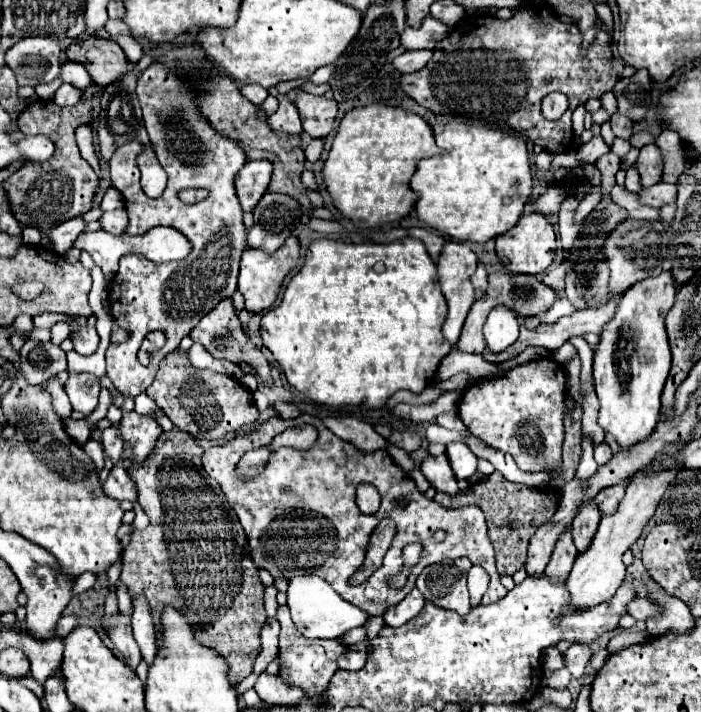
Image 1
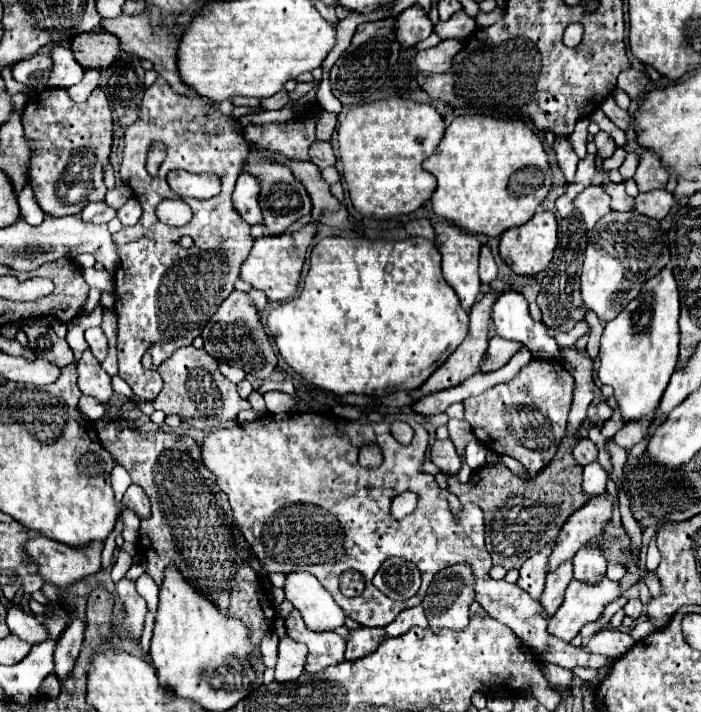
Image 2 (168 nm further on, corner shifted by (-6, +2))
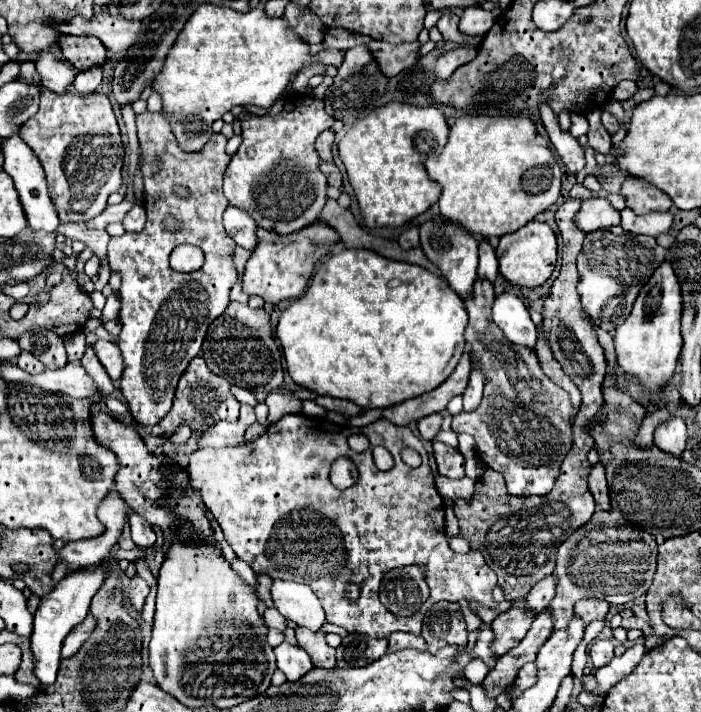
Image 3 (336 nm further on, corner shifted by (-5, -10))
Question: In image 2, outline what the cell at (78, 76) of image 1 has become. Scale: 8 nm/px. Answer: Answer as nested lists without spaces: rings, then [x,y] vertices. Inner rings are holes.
[[[53,46],[51,50],[51,60],[53,60],[53,72],[49,76],[47,86],[51,88],[71,88],[83,78],[83,68],[75,60],[73,52],[61,46]]]

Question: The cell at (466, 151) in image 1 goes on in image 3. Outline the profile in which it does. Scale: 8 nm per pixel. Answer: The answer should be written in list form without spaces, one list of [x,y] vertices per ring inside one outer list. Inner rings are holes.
[[[460,116],[460,118],[456,120],[456,124],[452,126],[452,130],[450,130],[450,136],[448,136],[448,142],[446,142],[442,154],[440,154],[438,158],[426,160],[426,172],[428,172],[428,176],[442,186],[442,196],[440,196],[440,200],[438,200],[442,218],[460,224],[460,226],[462,226],[466,232],[470,232],[470,234],[478,234],[478,236],[482,236],[482,238],[502,238],[504,234],[510,234],[510,232],[520,230],[522,226],[526,226],[528,222],[532,222],[540,212],[548,210],[548,208],[560,198],[560,178],[562,178],[562,172],[560,172],[560,166],[550,166],[550,164],[556,164],[556,158],[554,158],[552,150],[550,150],[550,148],[536,148],[536,146],[534,146],[534,140],[536,140],[536,126],[534,126],[534,122],[532,122],[530,118]]]

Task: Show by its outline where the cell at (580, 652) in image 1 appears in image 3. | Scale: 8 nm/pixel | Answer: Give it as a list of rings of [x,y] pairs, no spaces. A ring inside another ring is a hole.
[[[598,640],[590,648],[590,658],[592,658],[594,668],[606,666],[614,658],[614,644],[610,640]]]

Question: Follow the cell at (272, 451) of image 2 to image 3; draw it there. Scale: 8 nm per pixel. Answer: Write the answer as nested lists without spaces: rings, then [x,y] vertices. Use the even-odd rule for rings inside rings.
[[[288,414],[276,424],[270,424],[266,434],[258,436],[256,442],[224,448],[200,448],[192,452],[188,474],[192,486],[200,488],[206,508],[216,516],[226,542],[232,546],[238,558],[242,558],[256,574],[266,574],[272,580],[294,580],[308,584],[320,598],[322,608],[326,612],[326,620],[348,630],[350,634],[368,634],[370,638],[388,638],[394,630],[420,634],[426,612],[438,600],[458,602],[468,598],[482,604],[484,608],[494,608],[498,604],[492,598],[496,574],[492,568],[488,568],[480,550],[456,554],[448,546],[444,534],[444,500],[436,490],[426,448],[408,426],[396,426],[388,420],[378,420],[364,428],[350,428],[340,424],[336,426],[326,418]],[[354,432],[362,432],[370,440],[370,448],[362,454],[356,454],[348,448],[346,438]],[[374,446],[384,446],[392,454],[392,470],[382,472],[376,468],[372,460]],[[406,446],[414,448],[422,456],[422,464],[418,468],[410,468],[402,462],[400,452]],[[340,456],[350,458],[360,472],[358,482],[346,490],[338,490],[330,482],[330,466]],[[408,564],[426,566],[426,584],[429,586],[430,595],[414,616],[398,618],[392,612],[382,610],[382,602],[378,602],[378,586],[384,572]],[[346,582],[356,582],[360,586],[360,598],[352,606],[342,596]]]

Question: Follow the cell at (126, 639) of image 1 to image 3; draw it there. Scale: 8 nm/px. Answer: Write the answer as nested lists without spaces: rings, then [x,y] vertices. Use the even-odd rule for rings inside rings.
[[[134,576],[130,580],[130,590],[128,590],[128,598],[132,602],[132,606],[142,612],[142,606],[144,606],[144,600],[148,596],[148,584],[144,584],[144,580],[140,580],[140,576]]]

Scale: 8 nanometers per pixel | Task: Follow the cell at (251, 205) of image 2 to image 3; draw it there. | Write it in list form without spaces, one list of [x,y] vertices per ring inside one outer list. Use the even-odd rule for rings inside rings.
[[[228,206],[224,212],[224,228],[230,232],[230,236],[234,238],[234,242],[242,248],[254,250],[258,244],[258,236],[256,236],[256,220],[252,220],[252,216],[248,212],[244,212],[238,206]]]

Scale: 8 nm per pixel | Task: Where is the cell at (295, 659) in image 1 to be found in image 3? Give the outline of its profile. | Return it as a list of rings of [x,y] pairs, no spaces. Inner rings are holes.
[[[300,626],[296,628],[296,640],[298,640],[300,648],[308,652],[312,664],[316,668],[330,670],[330,668],[336,666],[336,650],[326,644],[324,636],[326,636],[324,630],[312,632],[308,628],[300,628]]]

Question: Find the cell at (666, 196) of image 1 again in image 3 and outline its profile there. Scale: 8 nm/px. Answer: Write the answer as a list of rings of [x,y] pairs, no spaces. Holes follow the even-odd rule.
[[[630,208],[622,210],[622,222],[620,226],[634,234],[648,234],[648,236],[660,236],[670,230],[672,226],[672,212],[648,212],[642,216],[636,216]]]

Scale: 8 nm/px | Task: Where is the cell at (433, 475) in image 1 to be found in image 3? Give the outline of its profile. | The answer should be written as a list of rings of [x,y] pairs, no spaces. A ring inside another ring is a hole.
[[[434,442],[434,458],[438,472],[448,478],[464,478],[464,456],[442,442]]]

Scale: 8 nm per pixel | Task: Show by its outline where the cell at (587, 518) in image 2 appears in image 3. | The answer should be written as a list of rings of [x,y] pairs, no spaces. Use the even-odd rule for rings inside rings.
[[[554,574],[542,578],[530,592],[528,592],[528,604],[532,604],[532,610],[538,614],[542,612],[550,600],[554,598],[554,592],[556,592],[556,580],[554,580]]]

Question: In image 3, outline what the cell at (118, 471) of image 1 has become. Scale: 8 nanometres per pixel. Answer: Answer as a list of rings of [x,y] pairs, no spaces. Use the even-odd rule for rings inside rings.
[[[128,510],[128,524],[130,524],[130,530],[132,530],[132,540],[138,548],[146,550],[146,548],[154,546],[156,534],[152,530],[152,524],[144,516]]]

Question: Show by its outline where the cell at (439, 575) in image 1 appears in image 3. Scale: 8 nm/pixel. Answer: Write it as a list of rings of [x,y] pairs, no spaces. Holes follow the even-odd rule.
[[[448,600],[436,602],[424,616],[422,638],[426,640],[430,652],[438,652],[448,644],[466,646],[468,630],[460,604]]]

